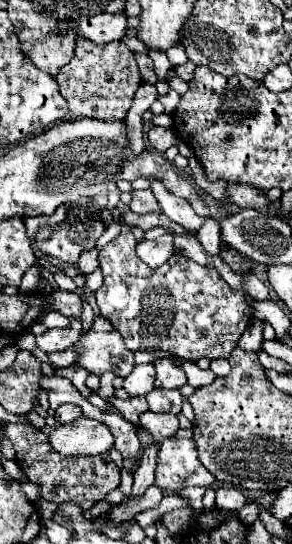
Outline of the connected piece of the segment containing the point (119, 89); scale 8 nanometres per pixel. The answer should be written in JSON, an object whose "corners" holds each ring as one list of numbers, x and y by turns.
{"corners":[[77,40,71,62,57,76,59,90,67,100,69,112,85,118,125,118,133,94,141,86,141,74,133,52,123,42,95,46,89,40]]}

